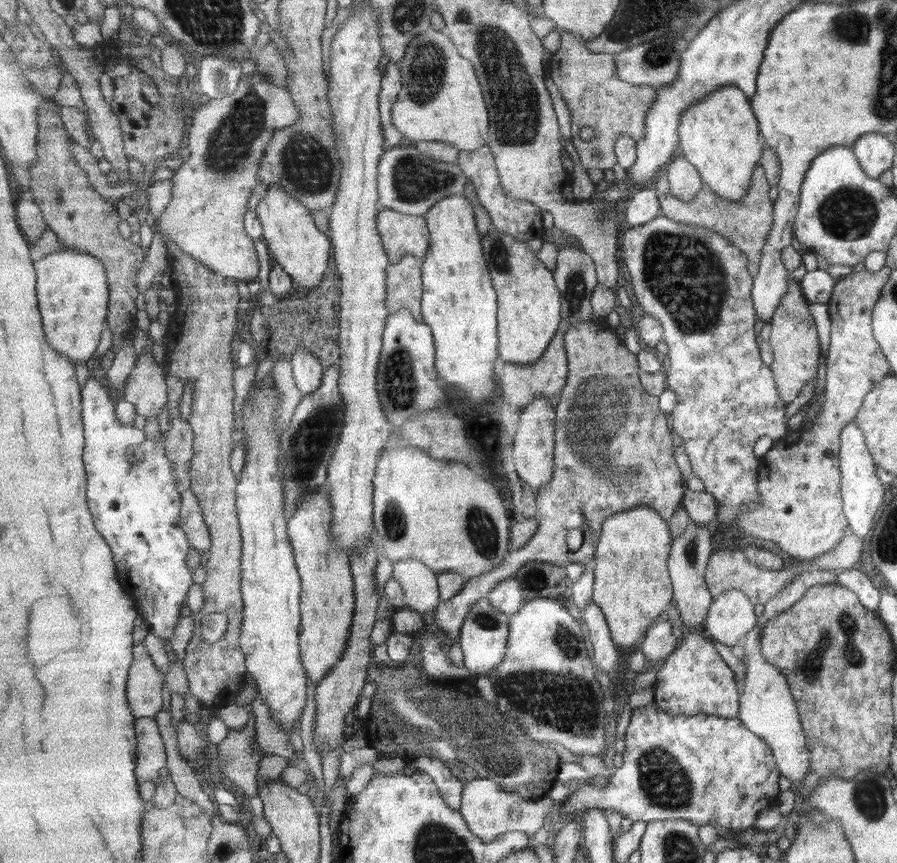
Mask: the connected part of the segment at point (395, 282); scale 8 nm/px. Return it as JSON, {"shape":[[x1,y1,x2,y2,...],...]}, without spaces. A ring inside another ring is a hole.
{"shape":[[406,255,401,262,388,266,386,303,389,313,396,314,401,309,409,309,417,321,424,321,422,263,416,256]]}

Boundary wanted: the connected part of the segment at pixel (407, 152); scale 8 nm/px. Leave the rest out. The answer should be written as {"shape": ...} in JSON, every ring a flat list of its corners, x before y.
{"shape":[[415,148,387,149,380,158,379,195,382,208,422,216,449,196,463,196,468,182,458,163,439,162]]}

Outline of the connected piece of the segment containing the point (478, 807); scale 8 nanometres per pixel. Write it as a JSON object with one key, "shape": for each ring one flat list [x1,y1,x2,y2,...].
{"shape":[[488,778,465,782,461,814,468,822,470,829,486,843,493,842,502,834,513,831,526,832,532,840,535,833,538,833,544,826,548,826,549,818,558,803,553,802,547,796,528,799,520,792,506,792,503,787,500,782]]}

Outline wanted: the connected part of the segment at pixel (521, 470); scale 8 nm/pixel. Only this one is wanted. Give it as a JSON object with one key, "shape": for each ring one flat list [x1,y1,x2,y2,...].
{"shape":[[538,396,529,406,521,410,518,435,514,440,513,460,521,479,533,488,544,488,553,480,556,468,556,408,546,396]]}

